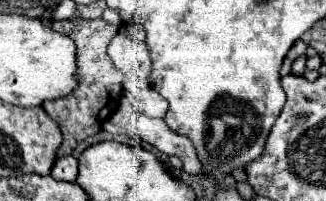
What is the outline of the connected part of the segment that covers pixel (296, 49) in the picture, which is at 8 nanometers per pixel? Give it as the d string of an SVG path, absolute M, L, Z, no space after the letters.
M297 40L297 42L295 42L295 46L291 46L291 50L287 52L287 56L285 56L285 60L283 60L281 76L287 76L287 74L291 72L291 64L293 64L293 60L295 60L295 58L299 58L299 56L303 56L303 54L305 54L305 50L307 50L307 44L305 44L303 40Z

